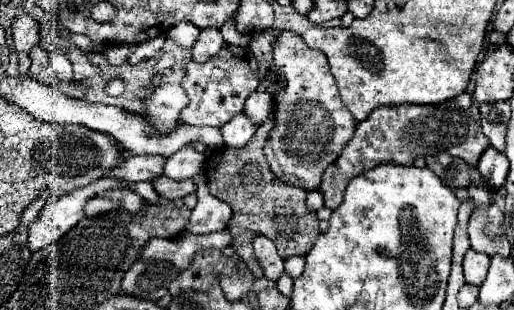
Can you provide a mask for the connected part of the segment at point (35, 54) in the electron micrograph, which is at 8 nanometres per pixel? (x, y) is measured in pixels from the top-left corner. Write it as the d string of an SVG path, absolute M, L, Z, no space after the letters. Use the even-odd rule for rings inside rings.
M34 45L30 49L29 59L31 61L30 75L32 79L38 79L38 81L46 81L48 85L56 85L56 77L50 79L50 71L48 71L48 57L46 51L40 47L40 45Z

